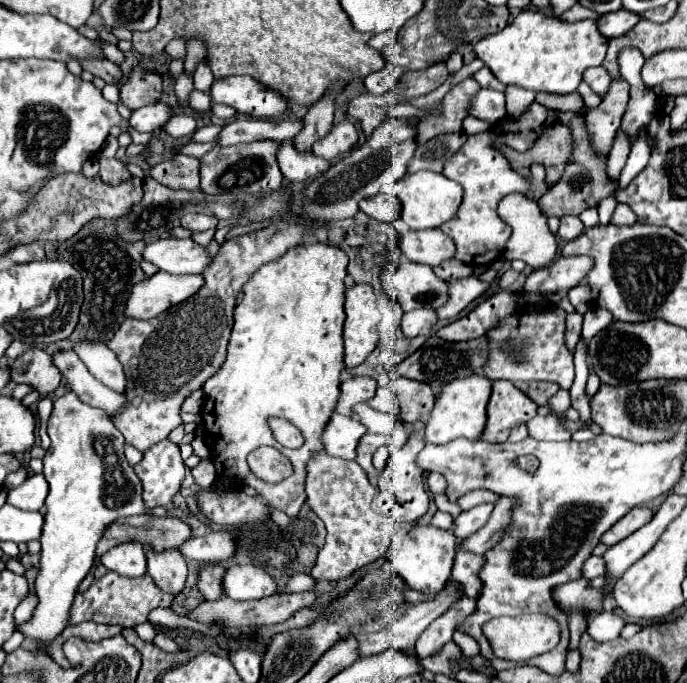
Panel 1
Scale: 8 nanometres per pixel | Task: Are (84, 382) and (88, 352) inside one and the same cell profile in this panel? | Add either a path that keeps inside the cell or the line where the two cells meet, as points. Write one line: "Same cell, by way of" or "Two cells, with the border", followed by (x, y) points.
Two cells, with the border (73, 350), (84, 362), (88, 371), (100, 383), (113, 389), (116, 393), (124, 394)

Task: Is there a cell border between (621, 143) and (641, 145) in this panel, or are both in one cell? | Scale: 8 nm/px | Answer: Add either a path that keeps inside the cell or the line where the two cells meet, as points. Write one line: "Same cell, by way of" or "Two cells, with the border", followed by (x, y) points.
Two cells, with the border (618, 180), (620, 178), (620, 173), (622, 172), (622, 169), (625, 167), (626, 161), (628, 160), (631, 151), (631, 142)

